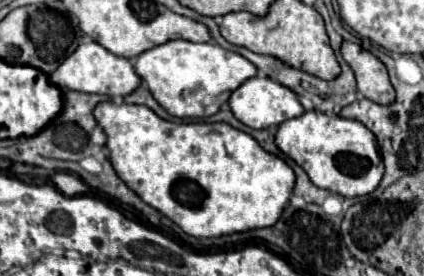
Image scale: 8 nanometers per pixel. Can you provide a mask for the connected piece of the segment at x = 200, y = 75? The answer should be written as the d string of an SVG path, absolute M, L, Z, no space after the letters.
M171 40L143 52L135 60L135 70L149 84L155 100L177 118L213 116L245 80L257 74L257 68L241 54L225 50L215 42L195 44L189 40Z

